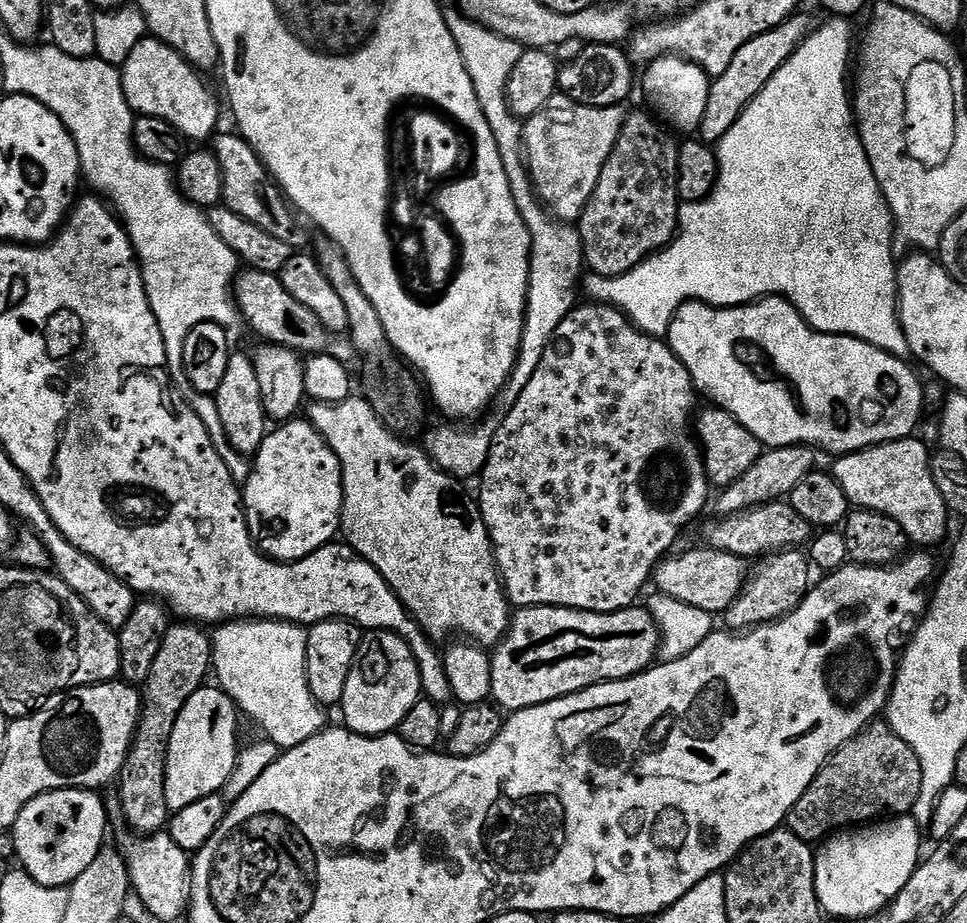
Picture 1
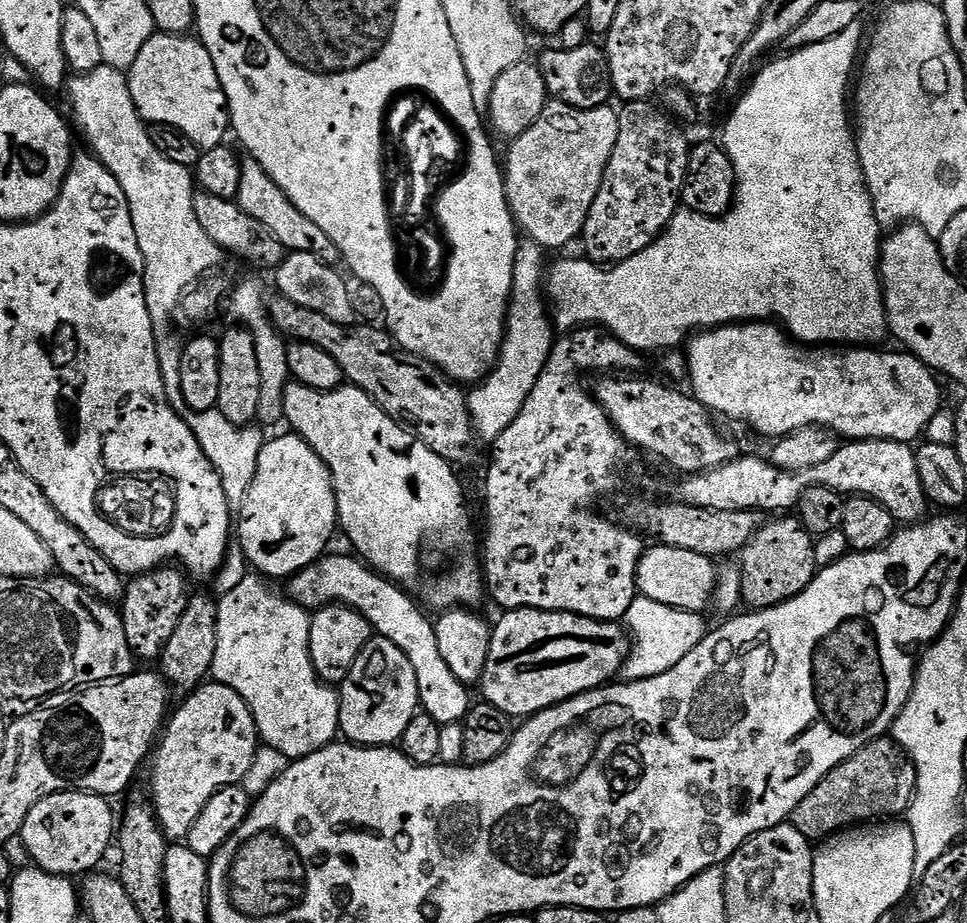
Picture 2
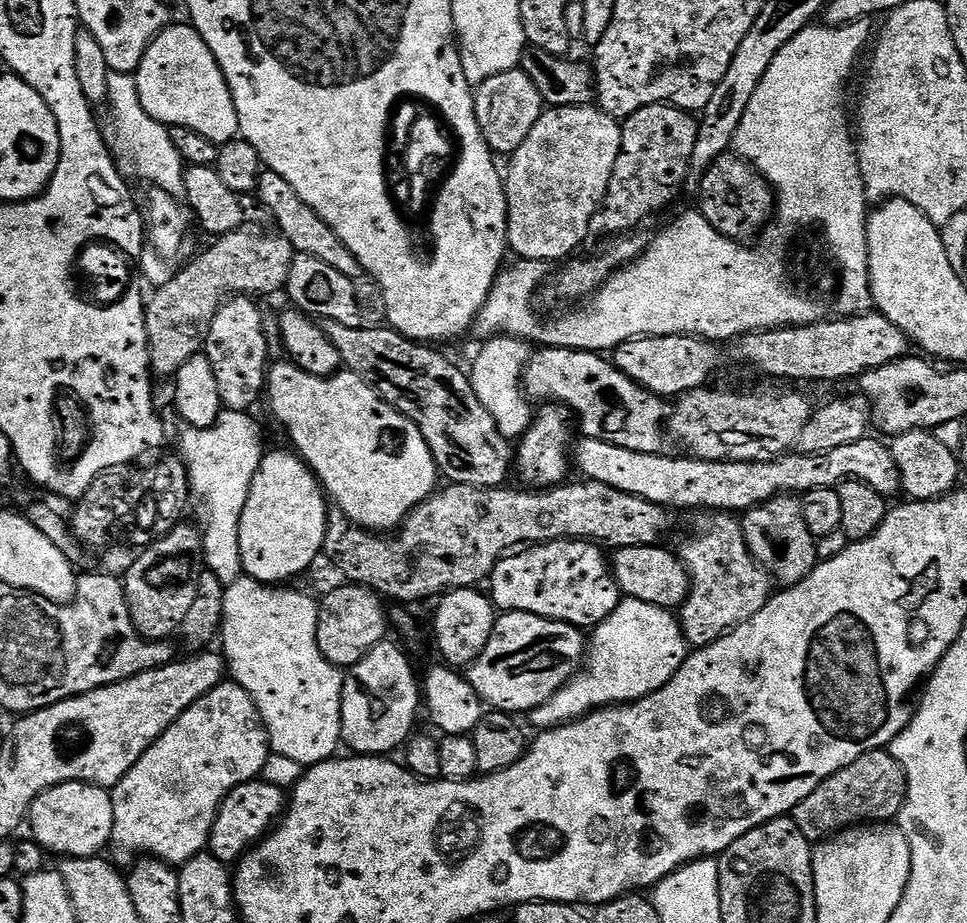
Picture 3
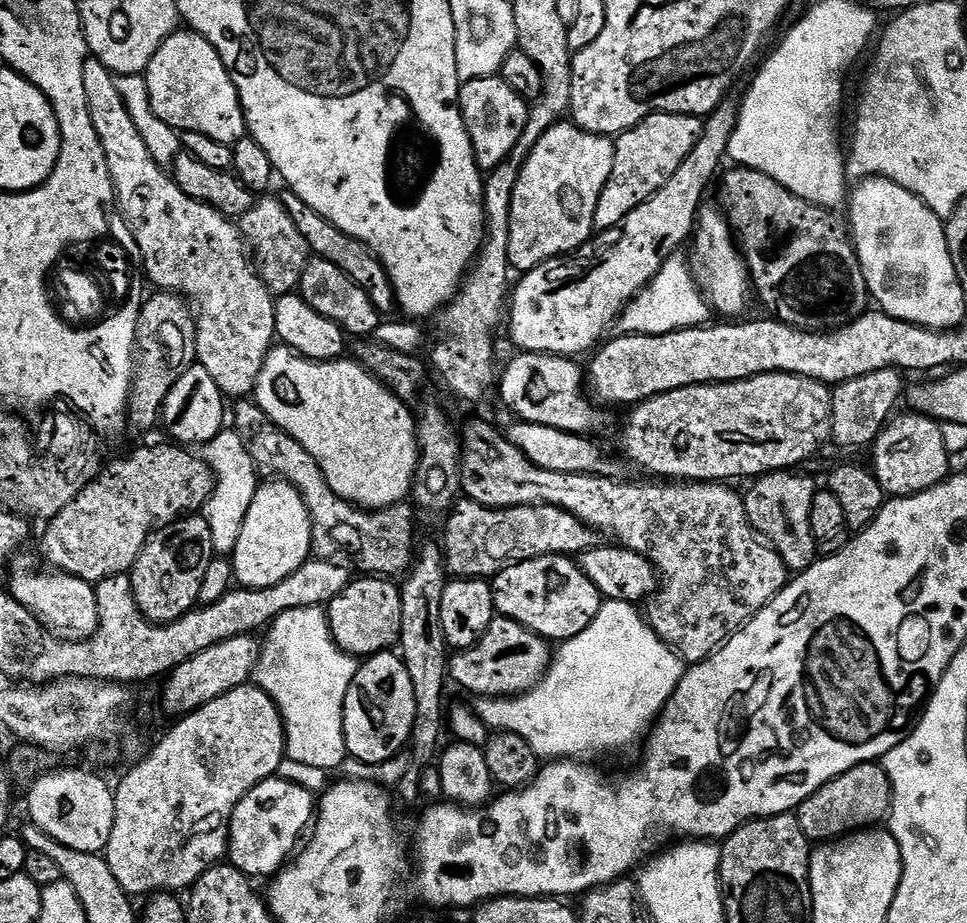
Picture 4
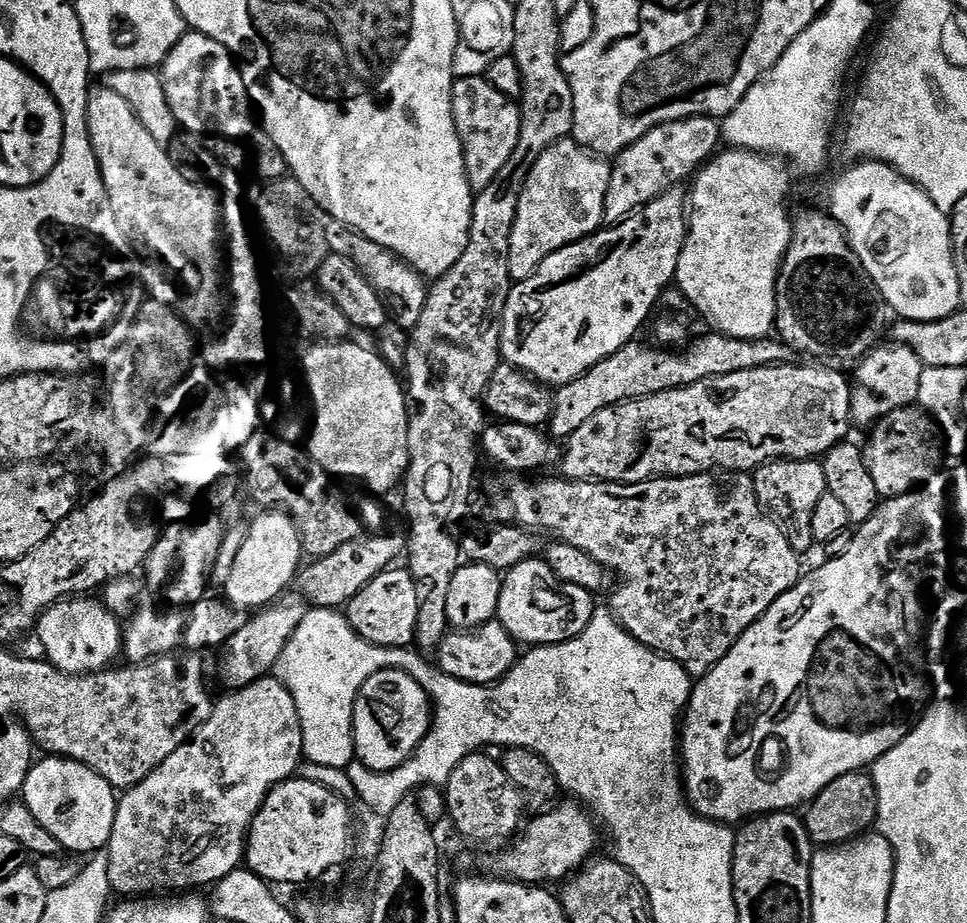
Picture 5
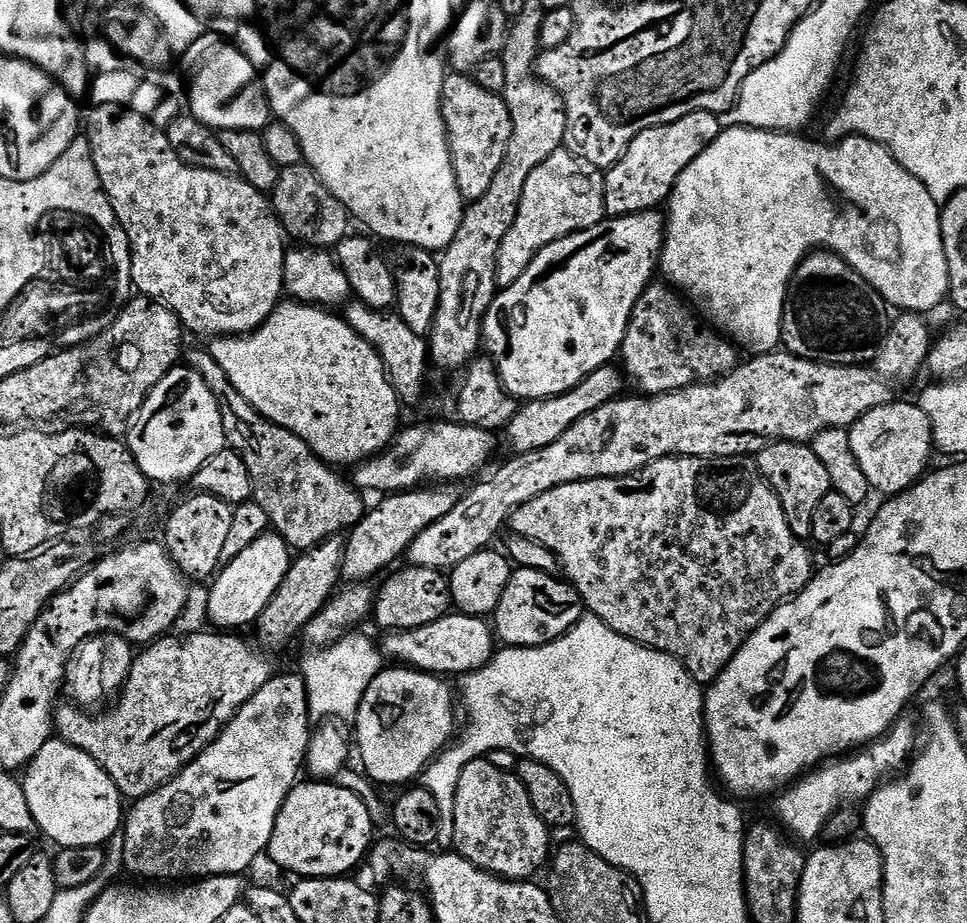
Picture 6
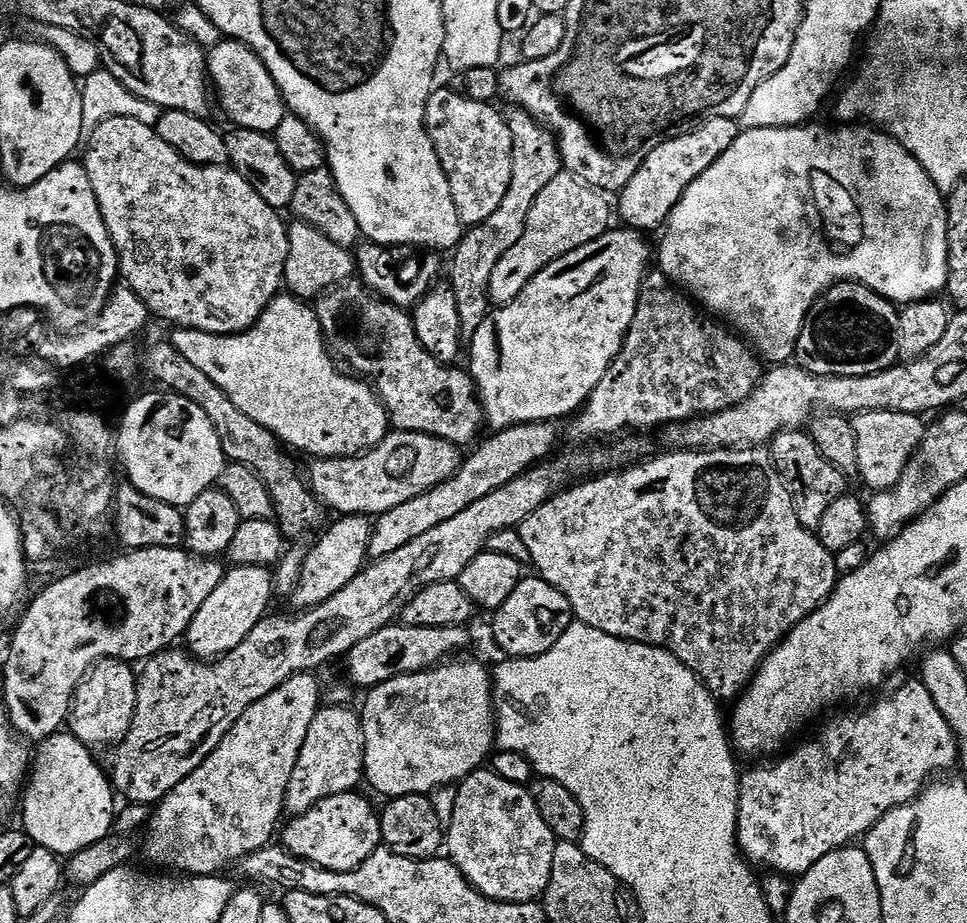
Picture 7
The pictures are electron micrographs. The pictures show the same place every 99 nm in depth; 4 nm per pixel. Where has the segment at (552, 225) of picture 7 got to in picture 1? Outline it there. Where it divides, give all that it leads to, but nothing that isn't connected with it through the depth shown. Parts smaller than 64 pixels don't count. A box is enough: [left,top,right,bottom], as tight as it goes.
[523,94,625,222]

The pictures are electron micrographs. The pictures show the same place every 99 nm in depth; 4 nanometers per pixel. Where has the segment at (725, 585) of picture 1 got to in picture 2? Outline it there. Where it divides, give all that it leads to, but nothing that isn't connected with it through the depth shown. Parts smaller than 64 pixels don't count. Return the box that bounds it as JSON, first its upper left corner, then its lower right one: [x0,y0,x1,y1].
[636,543,718,613]

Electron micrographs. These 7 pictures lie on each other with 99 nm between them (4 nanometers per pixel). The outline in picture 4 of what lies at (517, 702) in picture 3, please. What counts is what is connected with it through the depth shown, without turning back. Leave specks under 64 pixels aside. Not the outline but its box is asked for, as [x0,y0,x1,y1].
[447,615,553,698]

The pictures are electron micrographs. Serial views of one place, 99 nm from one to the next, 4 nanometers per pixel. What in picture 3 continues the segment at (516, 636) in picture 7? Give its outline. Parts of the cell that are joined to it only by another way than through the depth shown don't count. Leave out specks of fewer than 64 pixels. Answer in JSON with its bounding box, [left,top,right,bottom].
[490,540,622,630]

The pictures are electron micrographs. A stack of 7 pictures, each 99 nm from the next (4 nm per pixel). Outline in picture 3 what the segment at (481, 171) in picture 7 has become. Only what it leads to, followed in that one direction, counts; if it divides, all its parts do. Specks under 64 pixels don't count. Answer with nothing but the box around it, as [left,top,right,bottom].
[474,68,546,154]

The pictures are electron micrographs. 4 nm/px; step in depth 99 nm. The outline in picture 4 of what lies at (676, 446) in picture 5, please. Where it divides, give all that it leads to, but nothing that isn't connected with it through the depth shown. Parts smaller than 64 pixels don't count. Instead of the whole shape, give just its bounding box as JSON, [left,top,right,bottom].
[619,372,832,482]

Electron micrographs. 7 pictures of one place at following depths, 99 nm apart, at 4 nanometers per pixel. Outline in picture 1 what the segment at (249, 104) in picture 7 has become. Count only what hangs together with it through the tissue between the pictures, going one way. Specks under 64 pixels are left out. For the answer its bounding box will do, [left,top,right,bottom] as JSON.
[122,38,220,142]

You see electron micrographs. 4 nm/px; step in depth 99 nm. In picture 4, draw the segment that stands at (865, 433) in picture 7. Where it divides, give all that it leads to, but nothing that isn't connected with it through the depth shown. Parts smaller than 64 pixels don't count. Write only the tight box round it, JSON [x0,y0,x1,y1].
[870,415,950,498]

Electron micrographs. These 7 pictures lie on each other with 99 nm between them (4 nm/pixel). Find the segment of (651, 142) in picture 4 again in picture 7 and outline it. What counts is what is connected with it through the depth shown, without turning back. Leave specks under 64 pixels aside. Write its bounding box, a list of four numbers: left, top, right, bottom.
[618,116,742,234]

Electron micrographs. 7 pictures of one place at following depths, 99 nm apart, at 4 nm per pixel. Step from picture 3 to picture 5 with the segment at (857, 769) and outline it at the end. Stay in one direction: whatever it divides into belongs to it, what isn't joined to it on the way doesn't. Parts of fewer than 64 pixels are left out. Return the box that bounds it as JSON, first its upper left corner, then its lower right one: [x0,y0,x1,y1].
[803,770,877,846]

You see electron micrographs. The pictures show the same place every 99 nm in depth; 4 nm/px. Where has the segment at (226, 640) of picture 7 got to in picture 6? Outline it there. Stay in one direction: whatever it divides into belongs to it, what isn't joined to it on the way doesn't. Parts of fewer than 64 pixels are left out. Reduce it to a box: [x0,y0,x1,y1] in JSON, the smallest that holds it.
[208,534,293,630]

